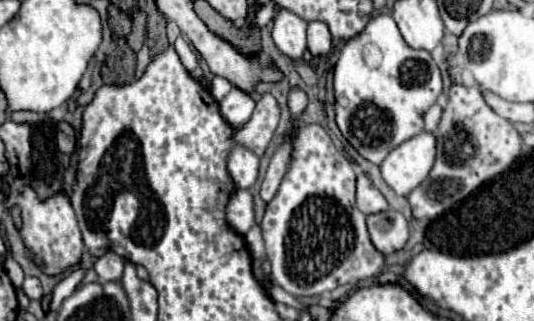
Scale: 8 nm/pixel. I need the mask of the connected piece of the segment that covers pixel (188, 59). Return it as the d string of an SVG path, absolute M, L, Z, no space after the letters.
M178 38L178 40L174 42L174 50L178 52L178 56L180 56L184 68L186 68L196 80L202 80L202 70L200 70L200 66L198 66L194 48L192 48L184 38Z

